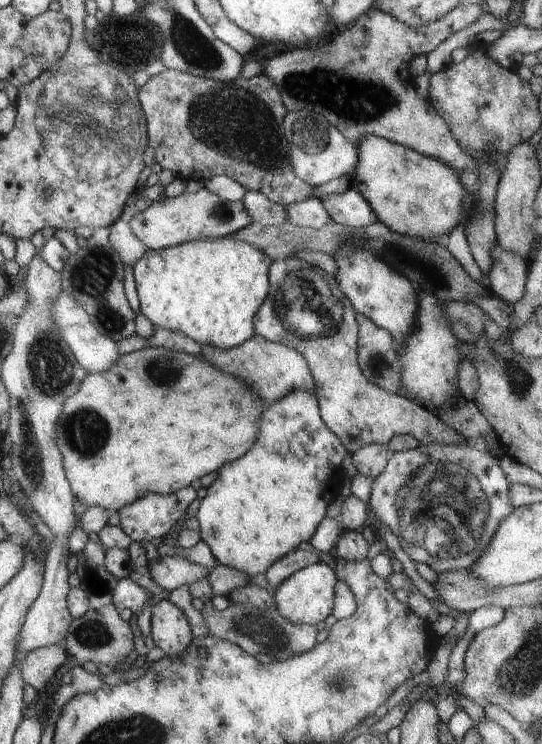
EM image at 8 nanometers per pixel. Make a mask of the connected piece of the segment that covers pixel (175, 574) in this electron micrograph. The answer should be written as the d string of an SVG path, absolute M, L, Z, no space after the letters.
M174 555L160 557L153 565L148 562L147 568L154 582L168 592L180 588L183 584L194 584L210 573L204 566L192 564Z

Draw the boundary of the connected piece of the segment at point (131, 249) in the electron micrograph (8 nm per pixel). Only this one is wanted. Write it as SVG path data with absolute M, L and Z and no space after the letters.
M121 217L113 222L109 229L112 248L118 252L126 268L135 268L136 262L144 256L144 252L148 252L148 248L140 242L137 236L134 236L134 232L130 230L130 223Z

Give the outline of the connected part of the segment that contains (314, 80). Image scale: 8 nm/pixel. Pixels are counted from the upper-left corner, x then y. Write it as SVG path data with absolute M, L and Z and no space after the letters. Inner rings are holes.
M462 3L448 14L444 14L442 18L410 28L394 20L390 14L378 10L377 7L371 7L366 12L362 12L350 26L336 32L332 42L322 48L310 50L310 48L296 47L283 51L271 59L264 59L262 74L275 82L288 113L298 110L317 112L332 126L338 128L342 136L352 141L352 144L358 145L364 136L378 136L393 143L400 143L424 156L436 158L452 166L459 174L464 170L478 173L478 162L464 152L445 120L432 108L429 100L416 91L415 77L410 73L410 62L419 54L426 55L434 50L446 38L462 28L469 27L484 11L483 4ZM370 86L384 88L386 94L370 94Z

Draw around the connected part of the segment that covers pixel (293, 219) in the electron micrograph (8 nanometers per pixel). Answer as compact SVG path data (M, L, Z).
M308 197L306 200L298 200L286 206L287 221L292 224L308 227L322 228L330 222L330 214L326 212L322 200L318 197Z

